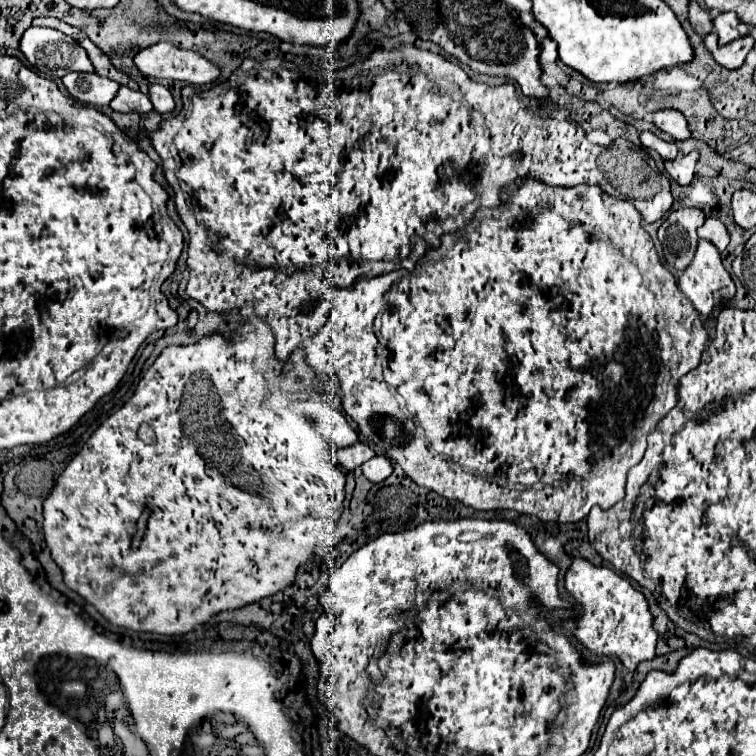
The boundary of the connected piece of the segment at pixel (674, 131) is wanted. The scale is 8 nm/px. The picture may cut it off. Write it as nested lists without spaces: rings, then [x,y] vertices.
[[[659,110],[653,114],[653,122],[655,126],[669,134],[673,140],[687,140],[691,138],[691,130],[689,130],[689,124],[685,120],[685,116],[677,110]]]

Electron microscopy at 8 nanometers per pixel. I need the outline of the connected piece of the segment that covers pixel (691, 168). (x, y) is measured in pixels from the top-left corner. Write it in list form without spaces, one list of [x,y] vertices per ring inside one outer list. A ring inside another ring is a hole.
[[[691,152],[687,156],[681,156],[681,158],[675,158],[671,162],[665,162],[665,168],[667,168],[669,176],[675,182],[679,182],[681,186],[687,186],[687,184],[691,184],[693,176],[695,176],[697,158],[699,158],[699,152]]]

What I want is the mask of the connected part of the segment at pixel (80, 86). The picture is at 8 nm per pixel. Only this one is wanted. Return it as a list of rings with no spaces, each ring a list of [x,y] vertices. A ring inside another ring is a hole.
[[[69,72],[61,80],[75,100],[93,106],[109,106],[109,102],[115,98],[119,90],[119,84],[115,80],[103,78],[95,72],[93,74]]]

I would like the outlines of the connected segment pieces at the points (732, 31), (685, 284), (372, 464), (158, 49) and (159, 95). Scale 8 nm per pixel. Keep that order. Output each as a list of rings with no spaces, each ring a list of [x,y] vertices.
[[[735,12],[719,14],[719,16],[715,18],[715,30],[717,30],[717,34],[719,34],[719,44],[729,44],[731,40],[741,38],[737,26],[739,26],[739,18],[735,16]]]
[[[699,240],[693,262],[679,278],[679,288],[701,316],[707,316],[721,300],[735,296],[735,284],[723,268],[719,250],[709,240]]]
[[[375,456],[369,462],[365,462],[361,466],[361,470],[363,470],[365,478],[369,478],[375,484],[379,484],[379,482],[387,480],[393,474],[393,464],[391,464],[391,460],[387,456]]]
[[[157,42],[143,48],[135,56],[135,66],[151,78],[181,80],[187,84],[203,86],[219,78],[219,68],[193,50],[177,48],[171,42]]]
[[[157,82],[149,86],[149,98],[153,102],[153,110],[159,114],[167,114],[167,112],[175,110],[175,100],[173,100],[171,92]]]

